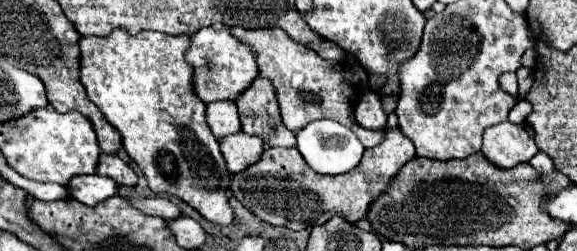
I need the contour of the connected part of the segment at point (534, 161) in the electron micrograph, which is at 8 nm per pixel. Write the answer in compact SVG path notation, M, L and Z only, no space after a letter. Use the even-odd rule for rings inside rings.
M541 150L531 158L531 166L533 166L539 174L547 174L547 172L553 172L553 170L555 170L551 158L549 158L545 152L541 152Z

